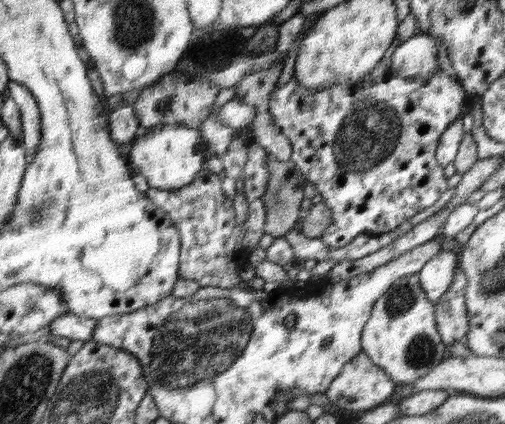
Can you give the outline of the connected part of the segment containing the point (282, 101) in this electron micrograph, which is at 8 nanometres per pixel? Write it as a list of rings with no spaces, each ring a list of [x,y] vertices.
[[[384,57],[370,73],[369,96],[363,100],[363,126],[356,82],[313,92],[313,89],[292,78],[270,95],[269,112],[275,125],[281,128],[292,145],[290,159],[301,171],[302,177],[315,184],[323,203],[331,208],[333,220],[323,230],[320,239],[333,250],[351,244],[359,236],[389,233],[405,220],[407,222],[415,214],[435,204],[447,190],[443,167],[435,162],[435,150],[443,134],[461,119],[461,108],[465,106],[465,88],[461,79],[457,75],[451,77],[445,74],[440,68],[427,79],[386,77],[390,67],[391,58]]]

